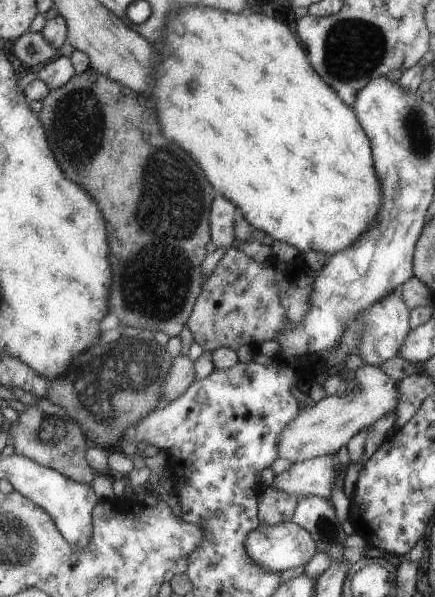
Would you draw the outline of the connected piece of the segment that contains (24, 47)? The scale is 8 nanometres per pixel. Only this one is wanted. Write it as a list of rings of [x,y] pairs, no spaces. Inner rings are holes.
[[[29,31],[16,43],[16,51],[28,65],[38,65],[52,61],[58,55],[58,47],[54,47],[43,31]]]

